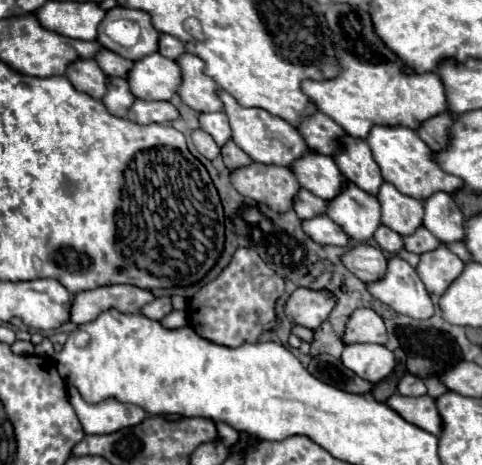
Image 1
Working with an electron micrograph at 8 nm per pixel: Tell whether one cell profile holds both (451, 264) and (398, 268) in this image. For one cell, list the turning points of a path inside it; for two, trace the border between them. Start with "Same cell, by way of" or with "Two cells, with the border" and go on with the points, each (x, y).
Two cells, with the border (415, 265), (422, 283), (426, 286), (429, 294), (434, 297)

